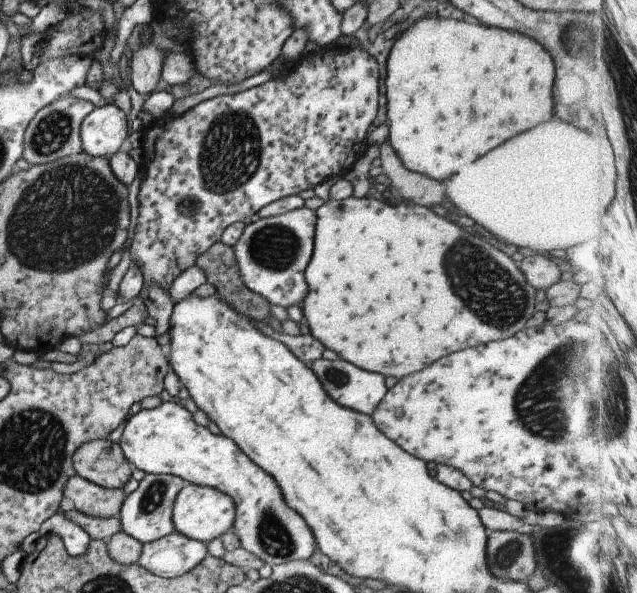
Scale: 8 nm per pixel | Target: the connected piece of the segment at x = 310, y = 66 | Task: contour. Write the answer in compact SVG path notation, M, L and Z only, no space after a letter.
M361 47L357 48L320 48L318 51L303 54L296 58L297 62L293 68L289 68L287 78L270 79L249 90L241 90L234 94L223 94L215 96L210 100L200 102L177 116L161 116L153 119L143 130L143 170L145 180L140 182L137 192L137 217L133 228L133 235L128 252L130 260L135 260L141 270L143 286L153 284L162 289L169 296L169 288L173 280L191 266L195 266L197 257L203 254L211 244L219 242L221 233L230 224L241 221L243 218L253 216L260 208L275 202L286 196L298 195L299 192L314 188L327 178L341 177L357 162L363 158L367 144L367 130L377 114L377 98L379 98L379 74L375 58Z

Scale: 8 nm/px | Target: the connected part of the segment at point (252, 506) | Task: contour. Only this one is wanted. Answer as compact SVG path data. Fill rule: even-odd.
M169 401L160 402L151 410L138 411L126 418L118 444L125 460L145 474L175 475L187 483L227 494L235 504L231 529L239 546L261 562L280 565L308 560L314 554L317 546L311 530L301 516L283 502L275 480L253 464L229 438L195 424L185 407Z

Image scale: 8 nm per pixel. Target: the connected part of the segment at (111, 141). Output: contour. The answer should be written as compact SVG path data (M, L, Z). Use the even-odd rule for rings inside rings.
M111 103L94 107L80 124L81 148L89 156L106 157L126 146L126 114Z

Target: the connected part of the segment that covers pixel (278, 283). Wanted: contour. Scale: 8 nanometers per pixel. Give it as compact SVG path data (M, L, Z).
M301 207L245 225L241 238L232 246L233 258L243 284L269 304L277 304L281 308L301 307L307 294L303 272L312 254L315 221L315 212Z

